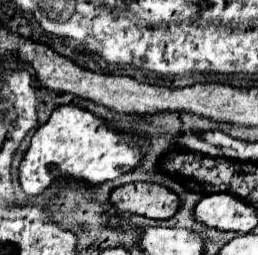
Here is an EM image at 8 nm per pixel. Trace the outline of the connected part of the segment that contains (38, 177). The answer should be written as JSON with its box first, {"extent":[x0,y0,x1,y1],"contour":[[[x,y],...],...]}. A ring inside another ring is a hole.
{"extent":[19,105,143,197],"contour":[[[63,105],[55,109],[49,121],[35,131],[31,145],[19,165],[21,189],[27,193],[27,197],[39,197],[47,187],[61,181],[101,185],[131,171],[139,163],[143,151],[143,143],[137,139],[119,137],[93,113]]]}

